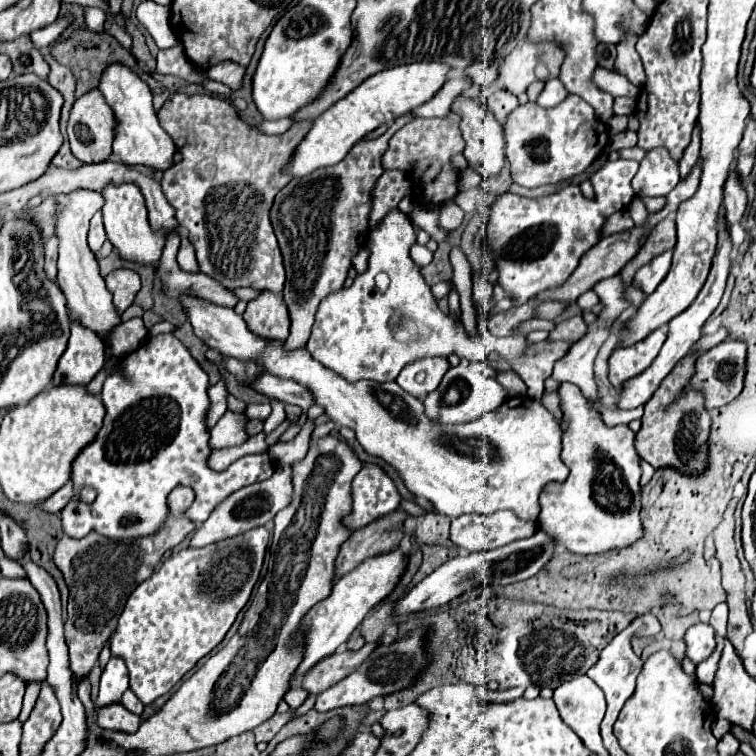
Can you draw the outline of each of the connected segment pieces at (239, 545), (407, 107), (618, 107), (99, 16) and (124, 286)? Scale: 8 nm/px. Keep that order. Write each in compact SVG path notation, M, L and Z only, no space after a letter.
M256 527L238 537L224 539L202 549L182 549L166 559L164 565L152 573L152 577L134 589L118 619L116 631L110 637L110 649L112 655L124 657L130 671L130 689L144 705L168 693L204 655L208 655L224 639L236 621L236 615L250 599L250 593L260 577L268 543L270 531L266 527Z
M416 61L370 75L344 99L336 101L330 109L326 109L320 117L314 119L310 131L298 143L298 147L294 149L290 161L284 165L282 171L294 179L310 175L320 167L340 163L350 153L354 143L358 143L370 131L374 131L382 123L392 123L396 117L410 113L412 109L432 99L434 93L444 85L448 71L450 67L438 61Z
M616 97L614 99L614 113L616 115L630 115L636 107L636 101L634 99L628 99L628 97Z
M86 7L84 9L84 19L86 19L86 25L92 29L92 31L100 31L104 21L106 21L106 15L102 9L94 9L94 7Z
M116 269L106 275L106 287L114 295L116 311L124 313L140 291L140 275L134 269Z

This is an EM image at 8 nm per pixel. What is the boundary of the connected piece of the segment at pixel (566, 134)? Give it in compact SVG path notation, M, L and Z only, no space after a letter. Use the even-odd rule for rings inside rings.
M568 95L552 109L542 109L530 101L518 105L504 121L504 137L512 181L522 187L558 183L582 173L603 152L610 139L607 126L594 117L594 109L578 95Z

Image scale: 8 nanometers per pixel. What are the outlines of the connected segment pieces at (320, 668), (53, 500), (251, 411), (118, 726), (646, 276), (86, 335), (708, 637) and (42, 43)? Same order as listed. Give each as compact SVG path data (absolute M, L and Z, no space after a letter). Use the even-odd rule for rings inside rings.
M366 643L358 651L348 651L346 649L346 651L338 651L330 657L322 659L318 665L314 665L310 669L310 675L304 675L302 687L310 695L318 695L318 693L326 691L328 687L336 685L338 681L342 681L344 677L354 673L368 659L368 655L374 653L378 647L380 647L378 643Z
M68 481L68 483L66 483L64 487L60 487L54 495L50 495L50 497L44 499L44 501L40 501L38 507L46 509L46 511L50 511L50 513L58 513L58 511L70 501L70 497L72 497L72 485L70 485L70 481Z
M248 405L246 417L248 419L266 419L270 415L270 405Z
M112 703L106 707L98 707L98 725L104 729L134 733L140 727L140 715L130 713L122 703Z
M673 250L666 251L662 255L654 257L650 265L640 268L634 276L634 286L642 289L646 295L654 293L654 289L660 285L660 281L666 277L666 273L670 269L672 255Z
M72 321L70 331L68 347L54 373L54 385L86 385L86 381L102 369L106 359L104 343L94 331L84 327L80 321Z
M698 623L698 625L692 625L688 631L686 631L686 657L698 665L700 661L708 659L712 653L714 653L714 629L706 623Z
M66 15L66 17L60 17L58 21L54 21L52 25L44 27L44 29L38 29L38 31L34 31L34 33L30 35L30 39L32 39L34 47L36 47L36 49L40 49L40 51L46 51L46 49L48 49L48 45L52 45L52 43L60 37L62 29L64 29L66 25L70 25L70 23L72 23L72 17L70 17L70 15Z

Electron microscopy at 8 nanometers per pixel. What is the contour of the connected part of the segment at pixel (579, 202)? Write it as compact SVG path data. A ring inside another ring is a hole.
M616 159L610 161L608 167L598 169L589 179L594 188L592 201L580 193L578 185L568 185L558 193L538 199L526 199L514 193L504 193L494 199L490 205L490 221L486 229L480 229L478 245L492 253L498 285L516 301L514 307L536 299L542 291L562 285L572 275L580 257L598 243L606 217L628 209L634 199L630 181L638 167L638 161Z

